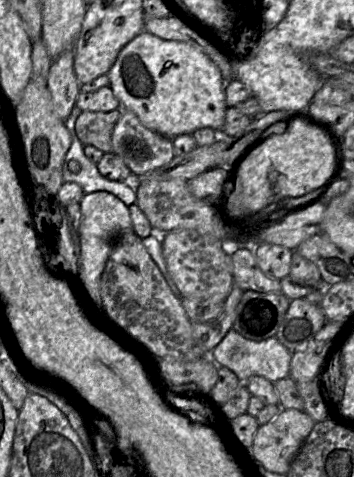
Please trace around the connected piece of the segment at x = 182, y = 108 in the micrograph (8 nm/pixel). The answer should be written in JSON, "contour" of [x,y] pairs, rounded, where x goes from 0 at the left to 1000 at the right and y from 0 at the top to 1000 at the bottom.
{"contour":[[[407,63],[345,101],[302,157],[339,220],[381,237],[410,266],[480,291],[579,266],[616,275],[636,258],[641,170],[585,113],[531,90],[466,84]]]}

